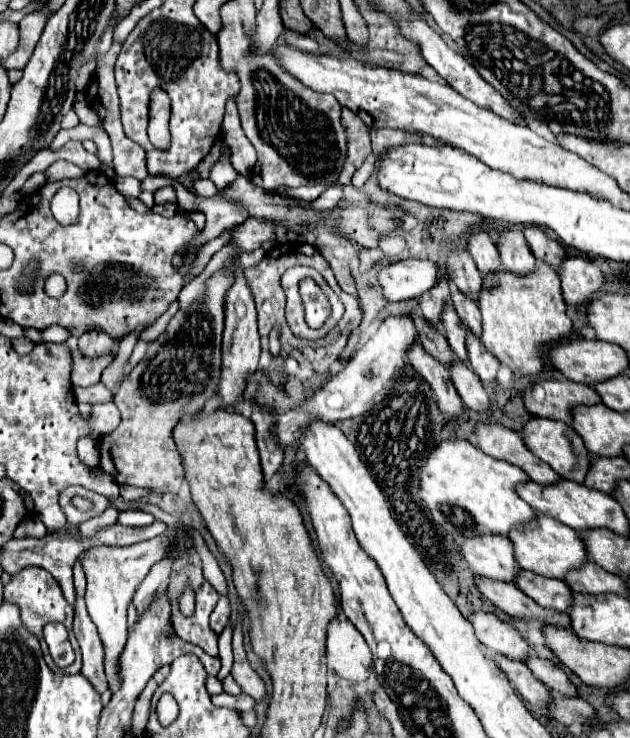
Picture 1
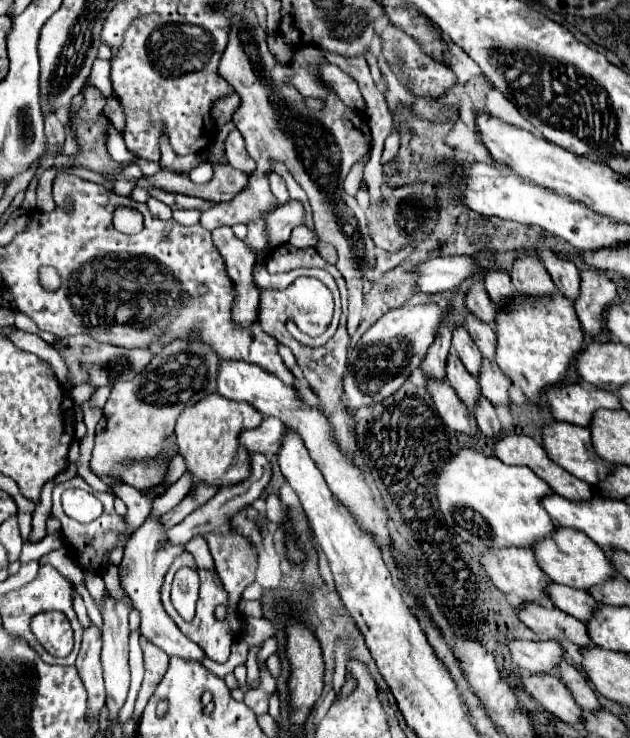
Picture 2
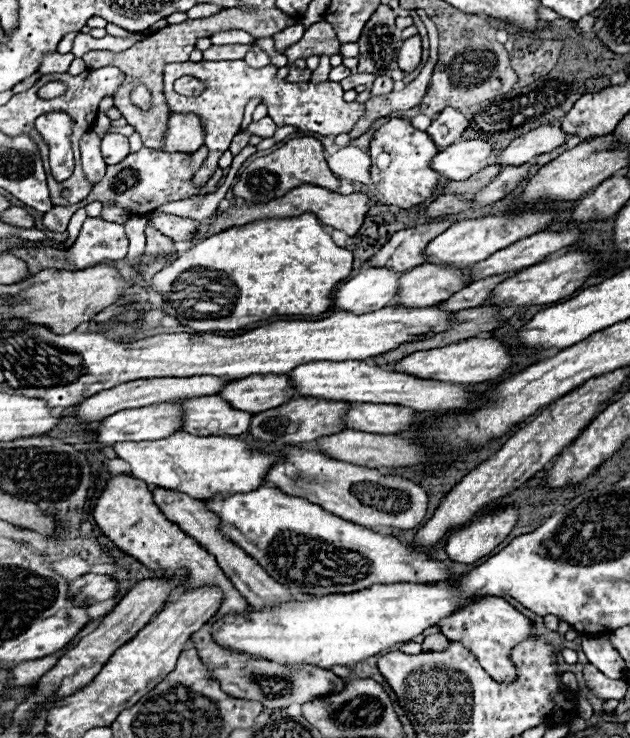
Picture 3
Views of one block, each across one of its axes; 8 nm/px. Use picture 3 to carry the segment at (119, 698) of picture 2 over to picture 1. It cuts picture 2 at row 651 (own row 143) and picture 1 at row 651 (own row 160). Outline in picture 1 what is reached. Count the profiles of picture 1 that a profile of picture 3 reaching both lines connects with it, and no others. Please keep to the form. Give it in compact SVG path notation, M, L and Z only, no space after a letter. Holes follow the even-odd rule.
M158 536L152 540L144 540L132 546L122 546L122 548L110 548L110 546L100 546L86 550L80 556L84 576L86 576L86 604L88 604L88 614L92 622L98 628L98 634L104 642L106 648L106 676L110 690L120 686L120 676L116 668L116 656L120 656L120 648L124 648L124 640L128 636L128 624L126 624L126 608L128 602L132 600L138 584L144 580L152 564L162 560L170 548L172 536Z

